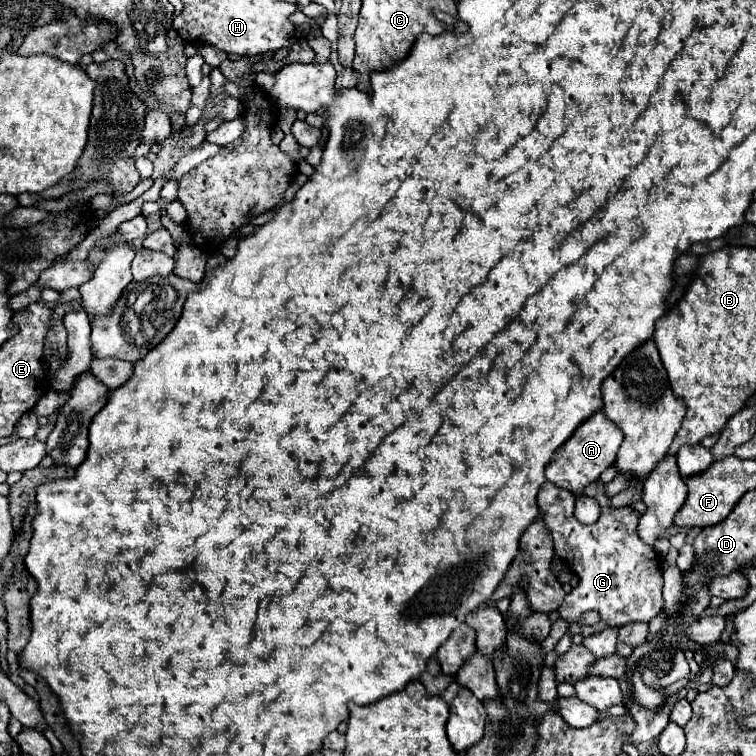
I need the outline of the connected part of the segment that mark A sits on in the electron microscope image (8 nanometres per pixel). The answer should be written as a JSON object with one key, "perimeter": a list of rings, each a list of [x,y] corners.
{"perimeter":[[[596,411],[572,433],[572,437],[562,447],[556,449],[552,461],[546,467],[546,479],[558,487],[570,489],[574,495],[580,495],[586,485],[594,483],[600,473],[614,463],[622,437],[622,431],[614,423],[610,423],[602,411]]]}

